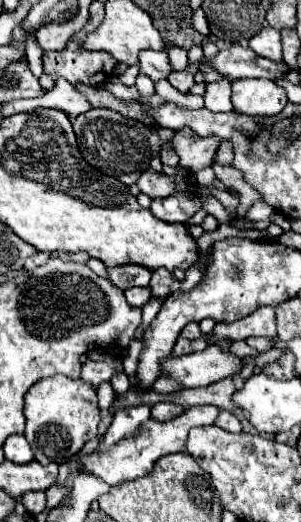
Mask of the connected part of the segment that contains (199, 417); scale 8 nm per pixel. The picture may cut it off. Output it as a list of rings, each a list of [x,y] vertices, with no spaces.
[[[194,406],[184,410],[184,414],[168,420],[168,422],[154,422],[148,420],[140,426],[136,436],[124,438],[122,442],[110,446],[104,452],[92,452],[84,458],[80,458],[80,470],[88,472],[88,474],[96,474],[98,478],[102,478],[106,484],[116,486],[128,480],[136,480],[142,478],[146,474],[152,472],[152,466],[158,458],[166,456],[166,454],[174,454],[174,452],[182,452],[184,444],[186,444],[186,434],[190,428],[194,426],[206,426],[206,424],[214,424],[216,416],[218,416],[218,408],[216,406]]]

